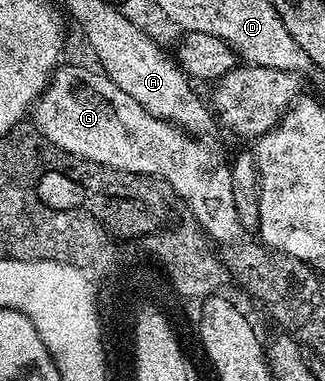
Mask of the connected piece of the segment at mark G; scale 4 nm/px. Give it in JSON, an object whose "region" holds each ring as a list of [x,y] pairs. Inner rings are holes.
{"region":[[[60,65],[52,74],[51,79],[47,81],[47,86],[44,88],[43,93],[35,100],[33,107],[33,118],[35,114],[35,122],[33,122],[34,129],[38,130],[41,136],[45,136],[49,140],[58,142],[61,146],[67,147],[69,150],[74,150],[75,153],[86,154],[91,158],[98,158],[103,162],[114,163],[115,166],[127,167],[129,170],[136,170],[139,173],[147,174],[148,178],[162,178],[164,182],[168,182],[173,188],[175,197],[185,203],[186,209],[191,211],[191,215],[195,217],[196,222],[199,224],[200,230],[207,236],[208,239],[214,240],[216,243],[223,242],[222,244],[231,244],[240,237],[241,227],[237,220],[237,208],[233,208],[233,180],[231,179],[230,165],[214,150],[211,146],[206,146],[202,137],[189,134],[181,130],[172,122],[166,122],[160,118],[155,118],[149,112],[145,112],[145,108],[141,108],[141,104],[137,104],[137,100],[133,100],[133,96],[129,96],[129,92],[121,92],[117,88],[117,84],[106,74],[96,72],[94,74],[91,70],[86,70],[83,66],[66,66]]]}

